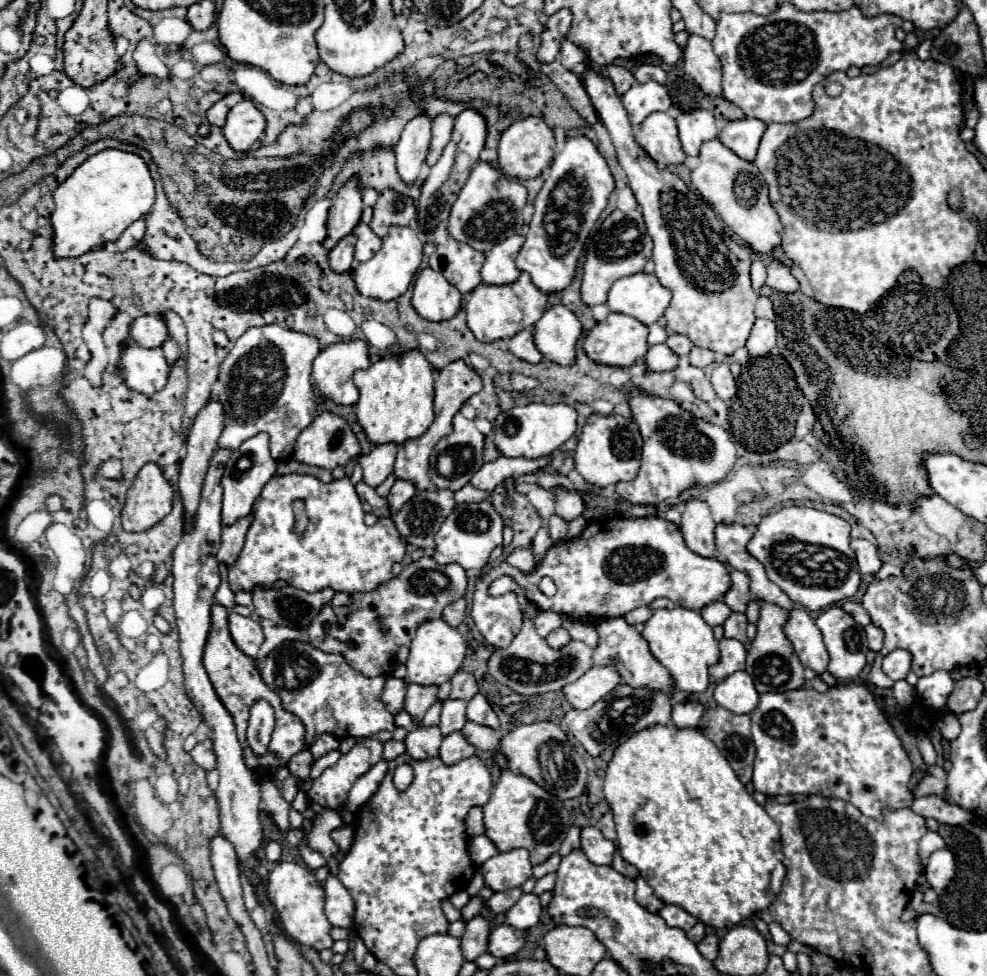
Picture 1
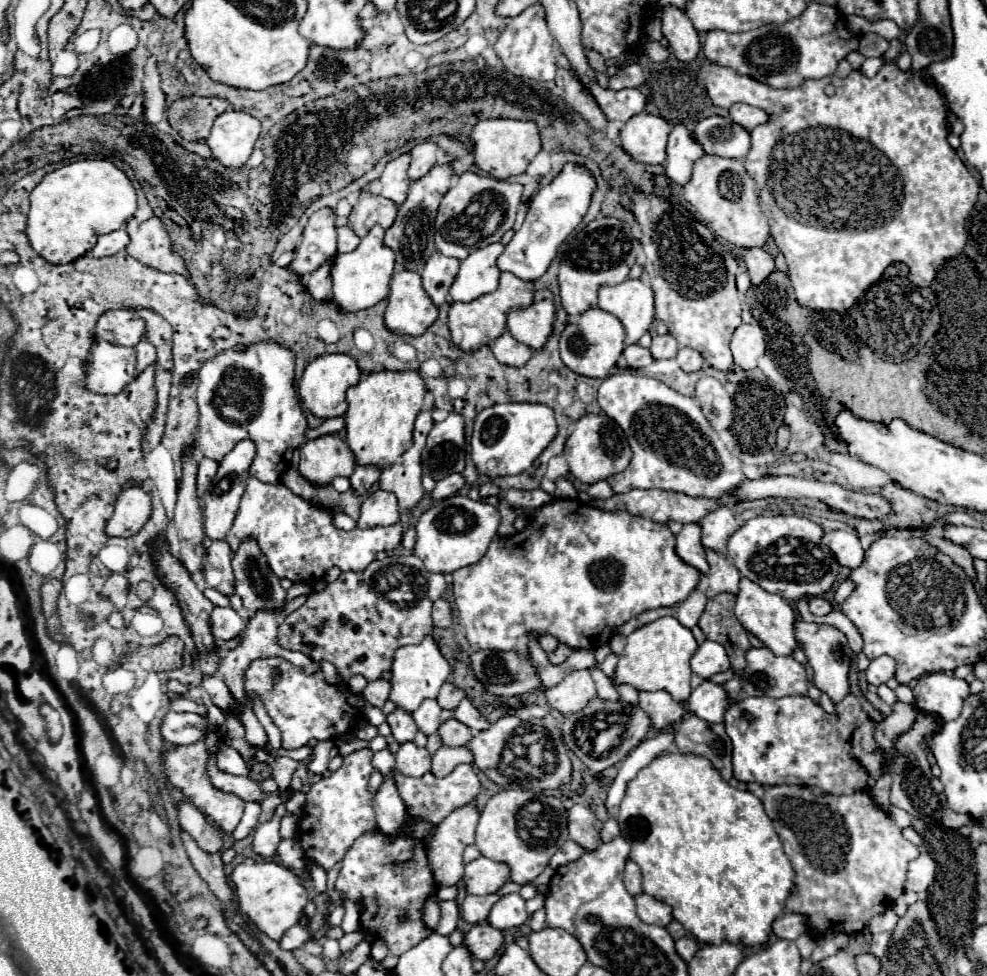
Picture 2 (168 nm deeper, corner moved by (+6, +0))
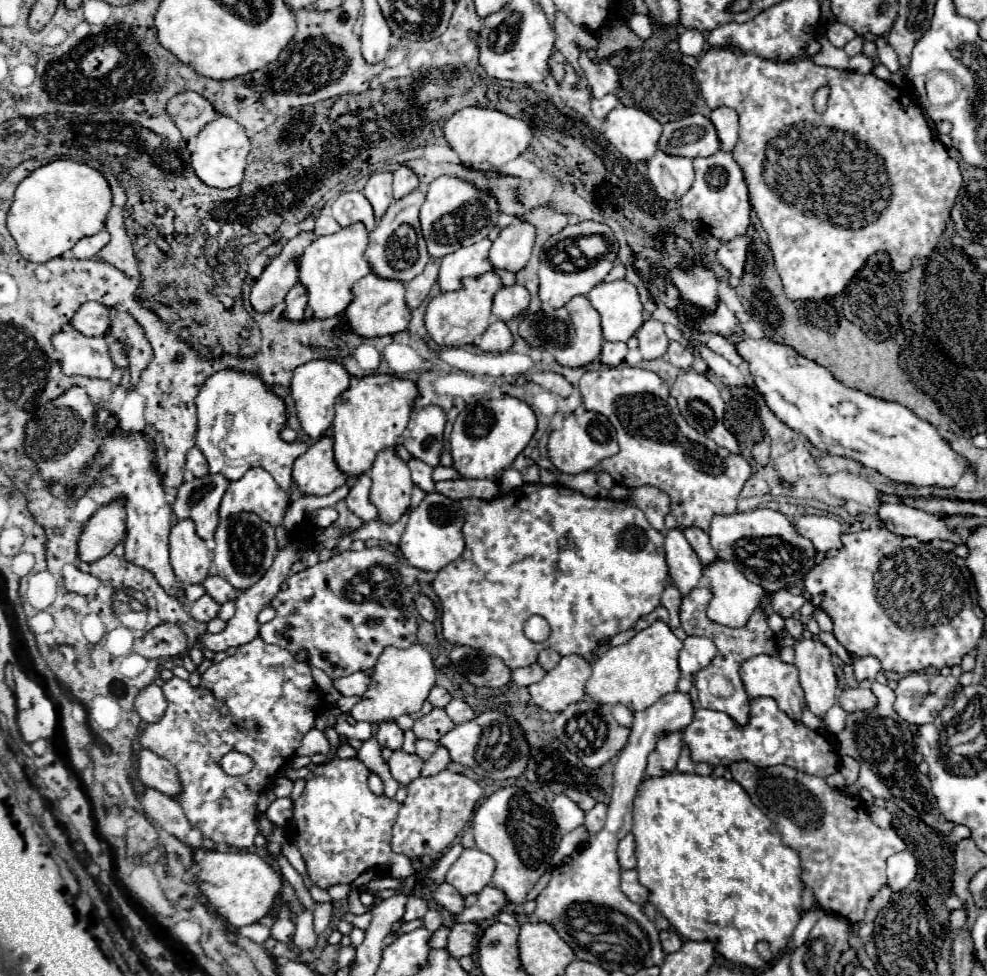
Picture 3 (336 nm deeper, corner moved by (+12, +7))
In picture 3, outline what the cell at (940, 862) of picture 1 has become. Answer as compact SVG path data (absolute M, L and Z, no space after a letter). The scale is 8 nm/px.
M897 853L887 859L887 885L893 891L903 891L917 875L917 859L909 853Z

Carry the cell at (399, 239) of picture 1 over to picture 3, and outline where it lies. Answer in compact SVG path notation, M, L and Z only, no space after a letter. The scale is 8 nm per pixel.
M363 223L349 225L335 235L319 237L305 249L305 253L299 259L301 265L299 281L307 287L309 307L313 309L313 317L319 319L335 317L347 309L347 305L351 303L351 289L355 281L373 271L371 263L363 255L365 249L367 249L367 229Z

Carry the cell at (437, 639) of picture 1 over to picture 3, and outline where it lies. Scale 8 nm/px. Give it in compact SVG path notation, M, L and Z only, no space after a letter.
M415 643L407 649L387 647L375 665L369 691L365 693L365 701L357 703L349 711L349 715L355 721L367 721L367 723L373 723L373 721L383 723L383 721L397 719L401 715L409 715L421 709L433 685L435 685L435 665L433 665L431 653L423 645Z

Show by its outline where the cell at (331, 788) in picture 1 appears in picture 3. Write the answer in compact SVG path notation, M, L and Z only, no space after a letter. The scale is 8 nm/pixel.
M335 757L329 765L317 765L315 771L309 773L307 785L293 805L293 819L285 835L289 843L299 847L311 883L321 889L353 883L369 867L387 867L387 873L397 879L413 877L421 869L421 861L411 861L411 857L391 851L391 825L397 817L399 803L387 795L371 793L367 787L369 773L357 757Z

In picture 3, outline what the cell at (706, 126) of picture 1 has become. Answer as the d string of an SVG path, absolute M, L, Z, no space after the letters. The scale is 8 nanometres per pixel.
M657 149L649 163L649 181L663 199L679 199L693 183L693 163L689 157L671 157Z

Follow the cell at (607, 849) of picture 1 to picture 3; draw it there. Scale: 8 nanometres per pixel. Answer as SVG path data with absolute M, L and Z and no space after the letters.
M563 793L553 799L551 809L553 809L553 815L555 815L559 829L565 831L565 833L573 831L575 827L583 825L583 821L585 821L585 811Z

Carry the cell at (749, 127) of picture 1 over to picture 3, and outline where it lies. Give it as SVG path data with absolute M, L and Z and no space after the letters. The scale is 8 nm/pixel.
M693 113L663 125L659 147L671 155L683 155L689 159L709 157L719 151L719 137L709 117Z

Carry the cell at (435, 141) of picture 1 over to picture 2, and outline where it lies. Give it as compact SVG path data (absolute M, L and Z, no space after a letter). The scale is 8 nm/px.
M421 142L419 146L415 146L411 150L411 166L409 166L409 180L415 182L419 178L423 178L437 162L437 146L433 142Z

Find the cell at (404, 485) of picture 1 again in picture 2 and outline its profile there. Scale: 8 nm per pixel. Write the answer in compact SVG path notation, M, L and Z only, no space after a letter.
M375 490L361 504L361 516L357 520L357 528L391 526L399 522L399 516L401 512L397 508L397 498L391 492Z

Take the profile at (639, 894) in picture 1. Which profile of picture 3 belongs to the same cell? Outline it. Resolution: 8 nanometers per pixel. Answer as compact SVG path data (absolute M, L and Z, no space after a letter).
M631 833L627 837L623 837L621 843L619 843L619 865L621 865L621 869L633 869L637 865L635 843L633 843Z

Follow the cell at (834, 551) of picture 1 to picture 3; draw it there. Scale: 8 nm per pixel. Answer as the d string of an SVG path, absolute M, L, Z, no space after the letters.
M755 509L755 511L747 511L747 513L735 513L729 517L715 515L711 529L709 529L711 545L721 561L733 561L749 581L759 583L767 591L789 589L791 585L799 585L801 579L817 565L817 561L815 561L817 549L815 549L815 545L811 545L811 541L807 541L805 537L799 537L799 533L795 533L795 525L787 515L767 513L767 511L773 511L773 509Z

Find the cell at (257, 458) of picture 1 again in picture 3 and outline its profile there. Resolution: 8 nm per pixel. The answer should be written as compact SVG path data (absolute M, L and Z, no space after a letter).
M205 475L183 483L173 505L173 515L177 519L191 517L201 539L213 539L219 525L219 501L227 491L229 481L219 475Z

